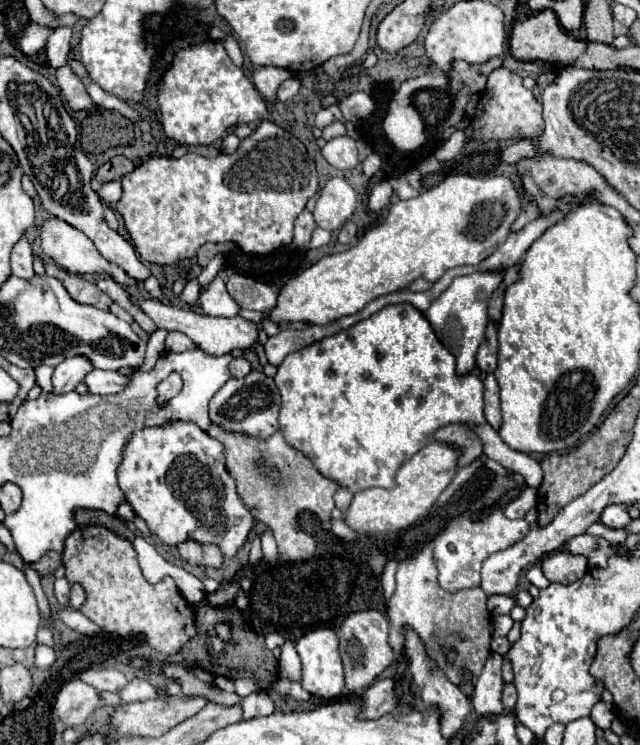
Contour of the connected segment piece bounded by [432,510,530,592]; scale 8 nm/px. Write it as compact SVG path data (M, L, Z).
M496 510L486 520L476 520L476 522L468 520L464 515L452 519L432 541L434 562L440 572L438 574L440 586L446 588L448 592L478 586L482 562L490 554L500 552L500 550L512 546L514 542L518 542L520 538L524 538L524 534L528 534L528 530L530 530L530 524L526 520L504 518L502 510Z

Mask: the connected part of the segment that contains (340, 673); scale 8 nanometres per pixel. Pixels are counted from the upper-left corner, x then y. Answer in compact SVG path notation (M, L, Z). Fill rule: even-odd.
M320 628L304 634L296 642L296 652L302 660L302 688L314 696L332 700L338 698L344 690L344 670L338 652L338 636L330 628Z

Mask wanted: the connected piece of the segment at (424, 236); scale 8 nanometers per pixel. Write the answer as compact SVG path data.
M456 174L448 176L438 186L422 192L412 200L398 200L392 204L386 220L374 228L370 228L356 246L346 252L330 254L320 258L310 268L292 276L282 290L278 292L278 304L266 312L268 320L278 324L290 322L312 322L312 324L330 324L342 316L350 316L360 312L370 300L406 288L412 280L424 278L428 282L436 282L446 270L462 266L462 264L478 264L504 238L510 234L510 224L520 214L520 198L512 186L512 182L503 175L466 176Z

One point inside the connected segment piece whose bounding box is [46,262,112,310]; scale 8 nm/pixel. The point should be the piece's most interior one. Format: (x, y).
(82, 291)

